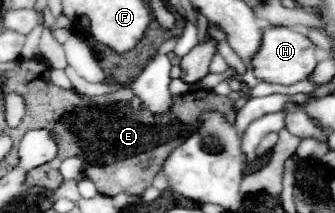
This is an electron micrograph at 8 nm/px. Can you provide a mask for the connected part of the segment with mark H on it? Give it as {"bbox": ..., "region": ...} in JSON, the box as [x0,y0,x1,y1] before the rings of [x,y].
{"bbox":[252,26,318,86],"region":[[[274,26],[264,32],[262,48],[258,50],[258,54],[252,60],[252,68],[254,68],[254,74],[258,80],[270,82],[270,84],[284,84],[284,86],[296,84],[300,80],[310,80],[316,64],[318,64],[316,44],[300,30],[292,30],[292,28],[284,28],[284,26]]]}

